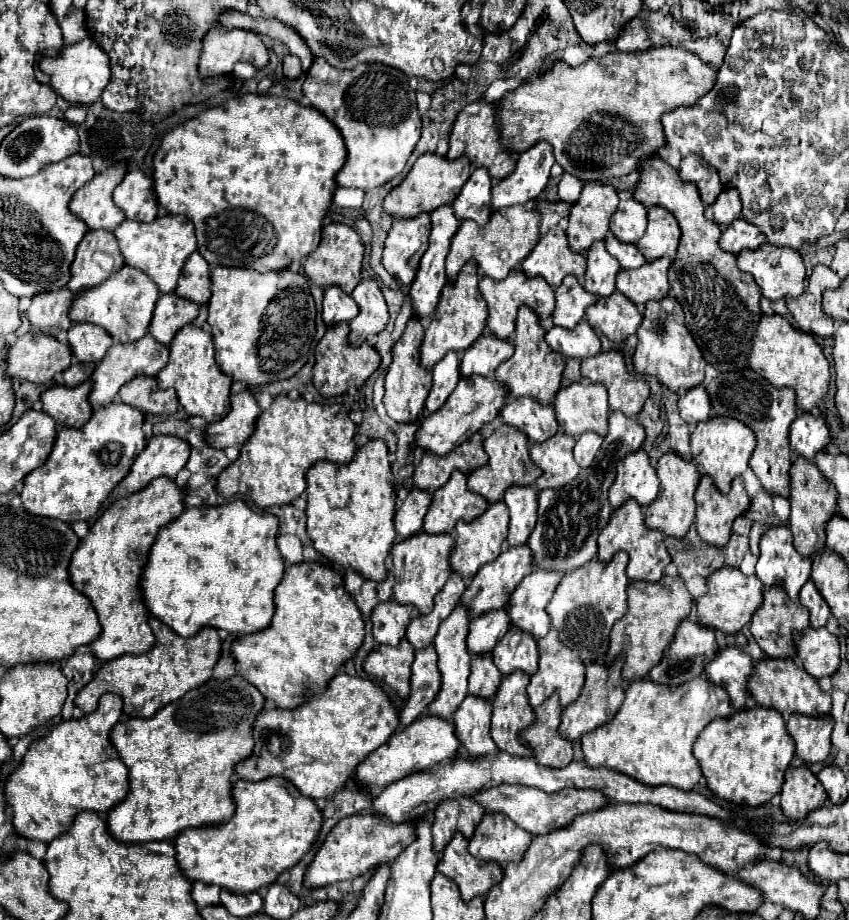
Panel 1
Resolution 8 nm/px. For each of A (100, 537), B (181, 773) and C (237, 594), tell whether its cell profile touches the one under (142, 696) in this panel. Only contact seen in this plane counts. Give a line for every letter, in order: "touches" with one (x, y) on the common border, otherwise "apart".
A: touches (139, 653)
B: touches (172, 702)
C: touches (179, 634)

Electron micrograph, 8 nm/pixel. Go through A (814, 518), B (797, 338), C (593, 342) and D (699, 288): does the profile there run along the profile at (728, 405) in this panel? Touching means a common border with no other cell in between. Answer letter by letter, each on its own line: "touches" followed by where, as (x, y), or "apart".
A: touches (790, 478)
B: touches (776, 386)
C: apart
D: touches (733, 369)

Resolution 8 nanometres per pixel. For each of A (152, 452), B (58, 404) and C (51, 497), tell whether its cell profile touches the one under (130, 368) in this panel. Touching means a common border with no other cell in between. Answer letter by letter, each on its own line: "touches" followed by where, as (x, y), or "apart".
A: apart
B: touches (89, 393)
C: touches (105, 405)

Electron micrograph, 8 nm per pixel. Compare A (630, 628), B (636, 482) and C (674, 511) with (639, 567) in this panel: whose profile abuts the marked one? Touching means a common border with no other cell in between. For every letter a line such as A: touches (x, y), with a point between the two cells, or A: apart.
A: touches (646, 580)
B: touches (628, 500)
C: touches (647, 526)

